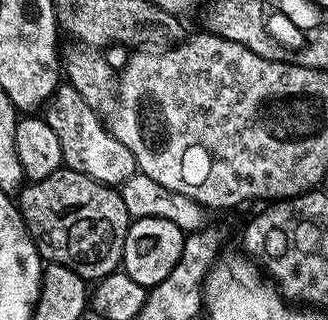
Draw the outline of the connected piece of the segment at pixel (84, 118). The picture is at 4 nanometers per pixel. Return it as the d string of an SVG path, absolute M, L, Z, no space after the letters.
M63 82L55 89L45 105L45 119L49 126L53 126L53 134L57 134L61 142L66 167L112 186L122 186L137 172L133 154L117 142L104 117L96 113L71 84Z

